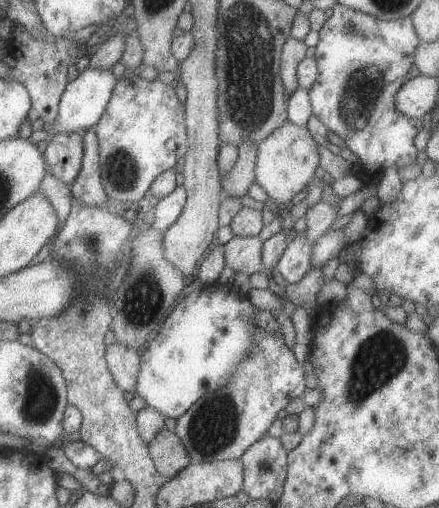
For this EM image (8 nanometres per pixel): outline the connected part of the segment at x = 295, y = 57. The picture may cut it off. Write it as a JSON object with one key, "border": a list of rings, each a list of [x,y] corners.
{"border":[[[292,36],[283,45],[280,75],[285,92],[289,97],[298,89],[297,69],[299,63],[306,59],[307,49],[304,41],[294,39]]]}

